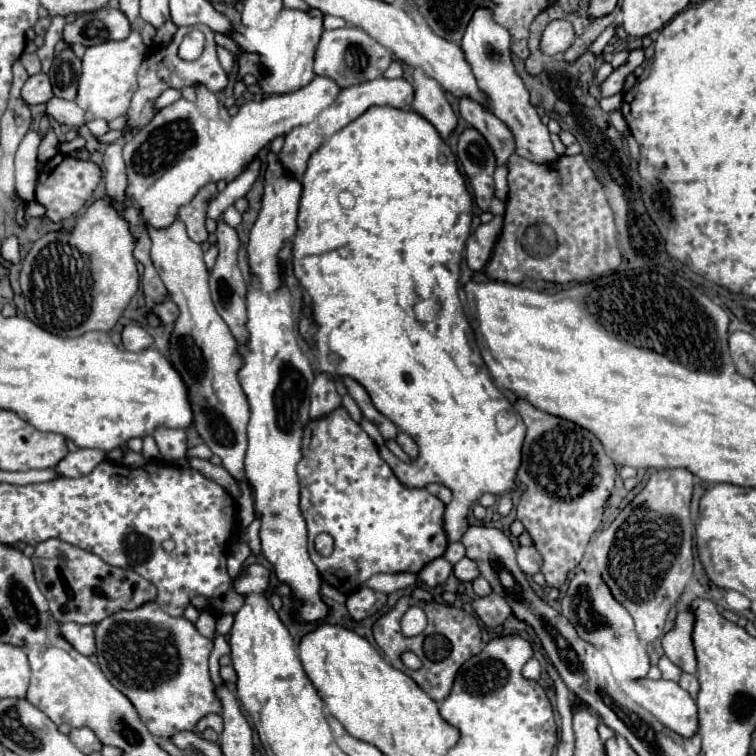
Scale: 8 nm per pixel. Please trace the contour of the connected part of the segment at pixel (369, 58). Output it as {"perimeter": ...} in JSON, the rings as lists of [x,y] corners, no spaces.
{"perimeter":[[[358,27],[324,31],[314,55],[314,73],[334,79],[340,87],[352,87],[380,77],[392,63],[392,53]]]}

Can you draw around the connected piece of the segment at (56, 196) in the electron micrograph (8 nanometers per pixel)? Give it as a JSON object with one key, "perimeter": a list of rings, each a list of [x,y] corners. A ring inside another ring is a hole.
{"perimeter":[[[58,153],[50,161],[46,161],[40,171],[38,185],[36,185],[36,201],[46,209],[45,217],[58,223],[64,218],[72,217],[76,211],[84,207],[84,203],[92,197],[94,189],[98,187],[100,177],[102,171],[96,163]],[[63,211],[66,211],[66,214]]]}

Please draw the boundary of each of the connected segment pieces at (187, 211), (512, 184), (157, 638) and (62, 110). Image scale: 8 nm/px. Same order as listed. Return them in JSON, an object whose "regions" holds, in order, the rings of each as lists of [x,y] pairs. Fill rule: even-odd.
{"regions":[[[[208,183],[204,185],[198,195],[184,207],[180,207],[178,211],[178,217],[184,221],[186,225],[186,231],[188,231],[188,237],[196,243],[204,243],[208,239],[208,233],[206,233],[206,227],[204,227],[204,221],[206,221],[206,209],[208,209],[208,203],[212,199],[216,199],[218,195],[218,189],[216,189],[216,183]]],[[[512,155],[508,159],[508,207],[504,215],[504,227],[494,247],[492,259],[486,267],[486,275],[496,281],[508,281],[514,285],[532,287],[536,281],[552,281],[560,285],[580,283],[604,271],[614,271],[620,265],[620,251],[616,245],[616,225],[612,209],[606,201],[604,187],[596,179],[594,171],[582,155],[562,155],[556,163],[528,163]]],[[[158,603],[106,617],[96,625],[96,647],[98,667],[130,699],[152,735],[168,739],[178,731],[194,731],[202,717],[222,713],[208,675],[212,639],[202,637],[188,619],[164,613]]],[[[52,97],[46,103],[46,113],[50,117],[54,117],[58,123],[68,125],[68,127],[80,127],[80,125],[84,125],[84,111],[74,101]]]]}

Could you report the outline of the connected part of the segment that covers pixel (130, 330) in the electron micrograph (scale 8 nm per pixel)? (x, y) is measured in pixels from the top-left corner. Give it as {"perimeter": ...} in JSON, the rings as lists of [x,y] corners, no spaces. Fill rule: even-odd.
{"perimeter":[[[130,323],[130,325],[126,325],[124,331],[122,331],[122,345],[124,345],[128,351],[142,351],[142,349],[152,347],[152,343],[154,343],[152,335],[150,335],[144,327],[140,327],[140,325]]]}

